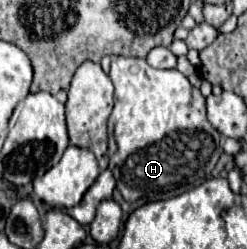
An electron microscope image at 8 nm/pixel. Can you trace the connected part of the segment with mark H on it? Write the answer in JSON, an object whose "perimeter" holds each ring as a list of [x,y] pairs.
{"perimeter":[[[112,57],[110,79],[116,87],[114,111],[108,128],[116,140],[118,151],[110,157],[110,171],[116,179],[116,189],[126,201],[170,199],[184,191],[194,189],[208,179],[220,157],[220,133],[206,119],[206,99],[178,69],[154,69],[146,59],[138,57]]]}

